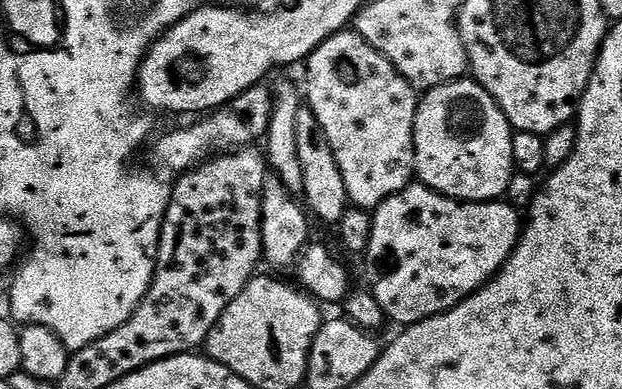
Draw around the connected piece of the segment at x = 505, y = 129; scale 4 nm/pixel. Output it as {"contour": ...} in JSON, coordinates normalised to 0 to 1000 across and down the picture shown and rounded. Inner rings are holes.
{"contour":[[[759,201],[727,206],[680,239],[669,283],[669,437],[674,470],[727,514],[797,519],[815,496],[826,445],[826,332],[796,252]]]}

